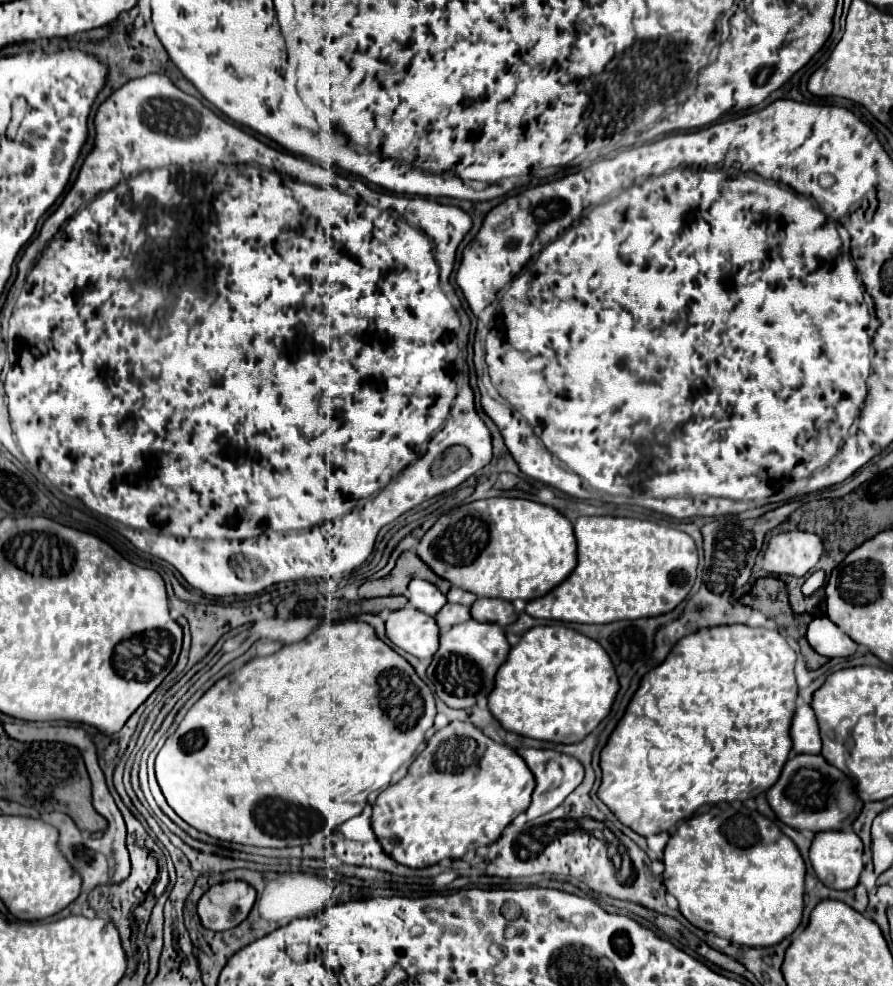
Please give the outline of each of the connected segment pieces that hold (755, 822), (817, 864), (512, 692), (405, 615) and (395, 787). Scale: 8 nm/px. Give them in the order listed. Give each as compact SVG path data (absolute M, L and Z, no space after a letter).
M733 806L727 810L715 808L713 812L687 820L687 824L681 824L669 838L663 852L663 864L663 882L667 892L679 900L681 914L703 932L711 932L741 946L767 948L779 944L801 924L805 862L791 838L759 812L745 806Z
M821 832L813 838L809 858L817 878L835 890L851 890L863 870L863 842L855 832Z
M537 626L521 636L519 644L511 648L505 664L499 668L497 684L489 694L489 710L505 730L519 736L555 744L577 744L609 716L617 692L617 672L601 644L565 626Z
M409 604L391 612L385 626L391 642L417 658L431 658L439 648L439 626L435 618Z
M451 722L427 740L425 750L413 760L409 772L377 796L371 814L371 828L385 854L403 866L425 868L439 864L443 858L459 860L469 850L493 844L501 836L503 828L517 814L527 810L533 788L533 772L513 748L489 740L471 722Z

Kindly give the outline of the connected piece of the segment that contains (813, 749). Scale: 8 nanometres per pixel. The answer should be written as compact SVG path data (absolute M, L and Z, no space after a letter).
M799 706L793 724L791 724L791 738L793 738L793 752L801 754L819 754L821 752L821 736L817 718L811 706Z

